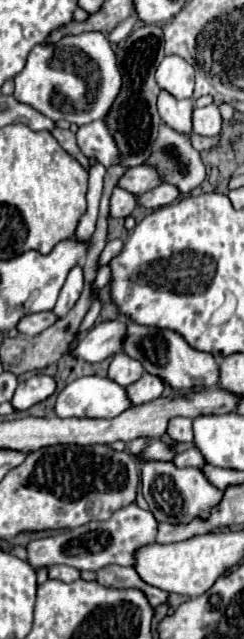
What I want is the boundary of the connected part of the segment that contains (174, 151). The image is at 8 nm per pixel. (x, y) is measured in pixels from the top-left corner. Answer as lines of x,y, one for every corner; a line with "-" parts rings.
161,124
157,140
153,142
153,152
151,152
149,160
145,160
145,164
153,166
165,184
177,186
181,196
189,196
205,180
205,166
199,158
199,152
191,146
191,140
187,136
175,132
173,128
169,128
167,124

